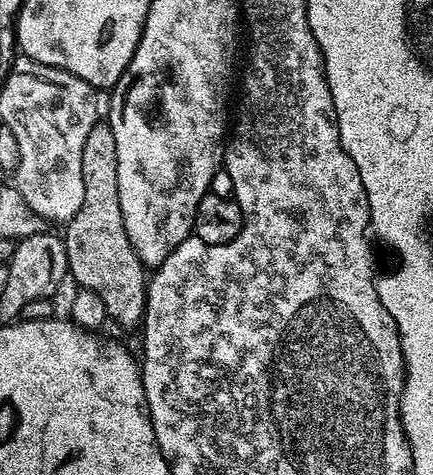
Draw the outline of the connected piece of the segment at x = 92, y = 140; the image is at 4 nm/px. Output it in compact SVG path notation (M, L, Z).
M99 122L88 130L88 138L84 138L82 173L84 202L80 202L80 210L76 210L74 217L65 225L69 275L74 277L79 288L91 288L100 294L111 321L137 329L146 314L148 272L142 259L134 252L128 230L124 230L116 174L116 134L112 134L109 123Z

